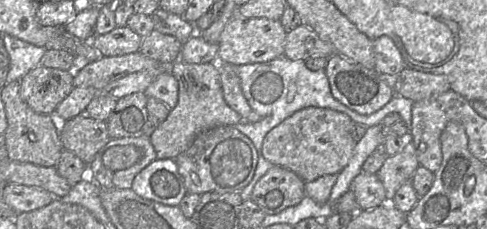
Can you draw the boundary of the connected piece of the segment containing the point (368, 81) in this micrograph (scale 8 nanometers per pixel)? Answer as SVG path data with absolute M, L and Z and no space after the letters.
M338 53L328 57L325 73L328 77L333 97L362 115L369 115L378 111L395 95L389 79L377 73L374 69L368 69Z

